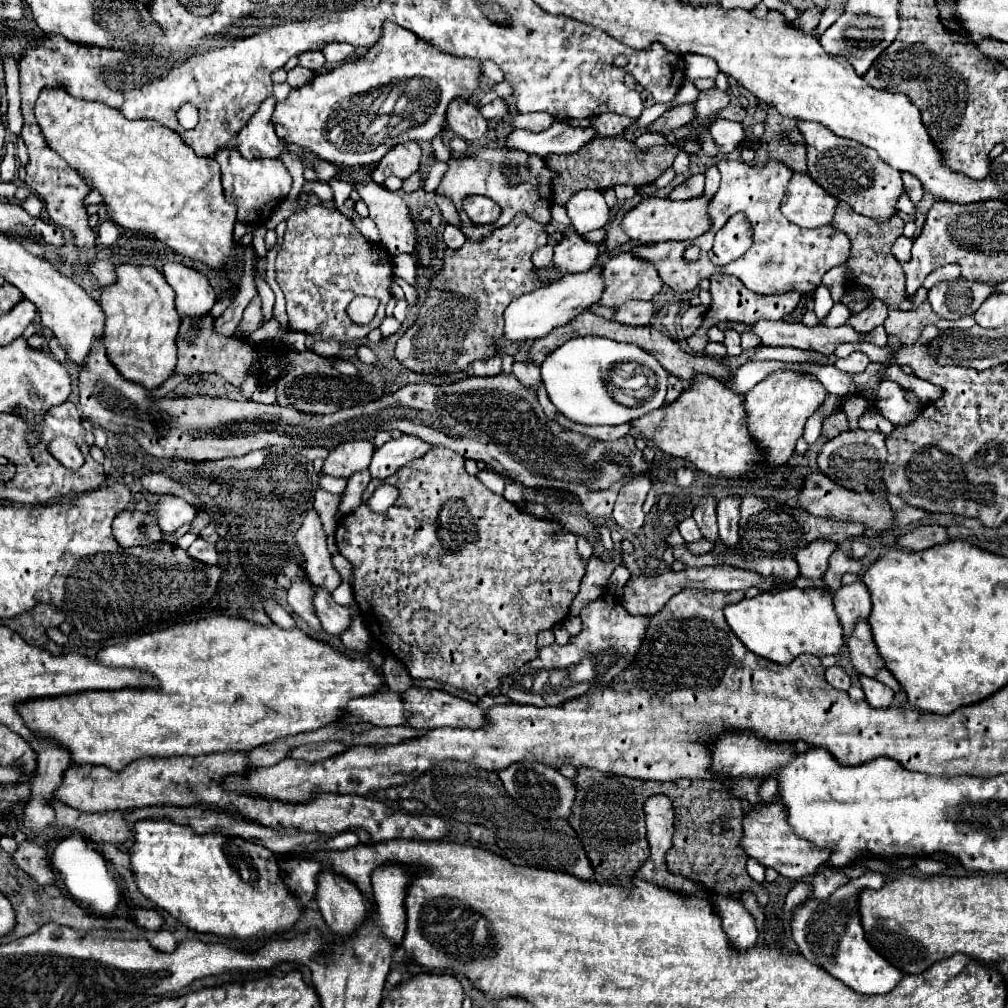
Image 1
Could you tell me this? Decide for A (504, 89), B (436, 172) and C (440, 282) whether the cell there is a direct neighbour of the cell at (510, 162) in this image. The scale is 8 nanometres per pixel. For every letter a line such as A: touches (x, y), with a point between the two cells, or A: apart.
A: apart
B: touches (442, 177)
C: touches (507, 224)

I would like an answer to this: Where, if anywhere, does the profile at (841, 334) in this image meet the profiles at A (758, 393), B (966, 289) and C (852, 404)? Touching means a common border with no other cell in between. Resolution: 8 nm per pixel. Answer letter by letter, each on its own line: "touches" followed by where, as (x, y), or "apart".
A: apart
B: apart
C: apart

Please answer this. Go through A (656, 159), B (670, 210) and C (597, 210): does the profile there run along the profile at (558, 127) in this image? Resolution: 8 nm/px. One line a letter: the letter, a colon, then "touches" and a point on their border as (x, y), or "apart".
A: touches (573, 152)
B: apart
C: apart

